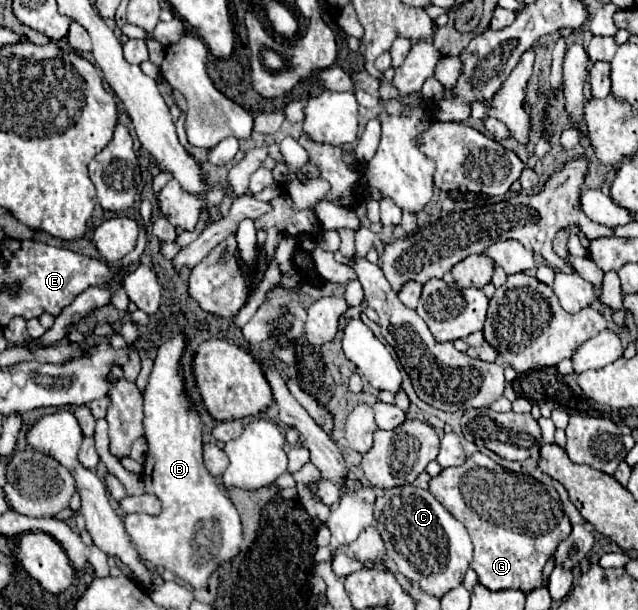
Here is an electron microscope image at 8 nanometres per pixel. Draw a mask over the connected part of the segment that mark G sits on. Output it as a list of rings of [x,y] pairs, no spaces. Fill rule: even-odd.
[[[476,452],[462,466],[446,468],[438,476],[430,480],[428,490],[432,496],[456,518],[460,520],[474,544],[474,560],[472,570],[476,570],[480,584],[488,590],[522,590],[524,594],[542,586],[542,568],[546,560],[556,552],[558,544],[570,534],[570,522],[562,512],[560,498],[552,494],[542,482],[528,474],[516,474],[504,470],[500,464],[490,460],[488,456]]]

